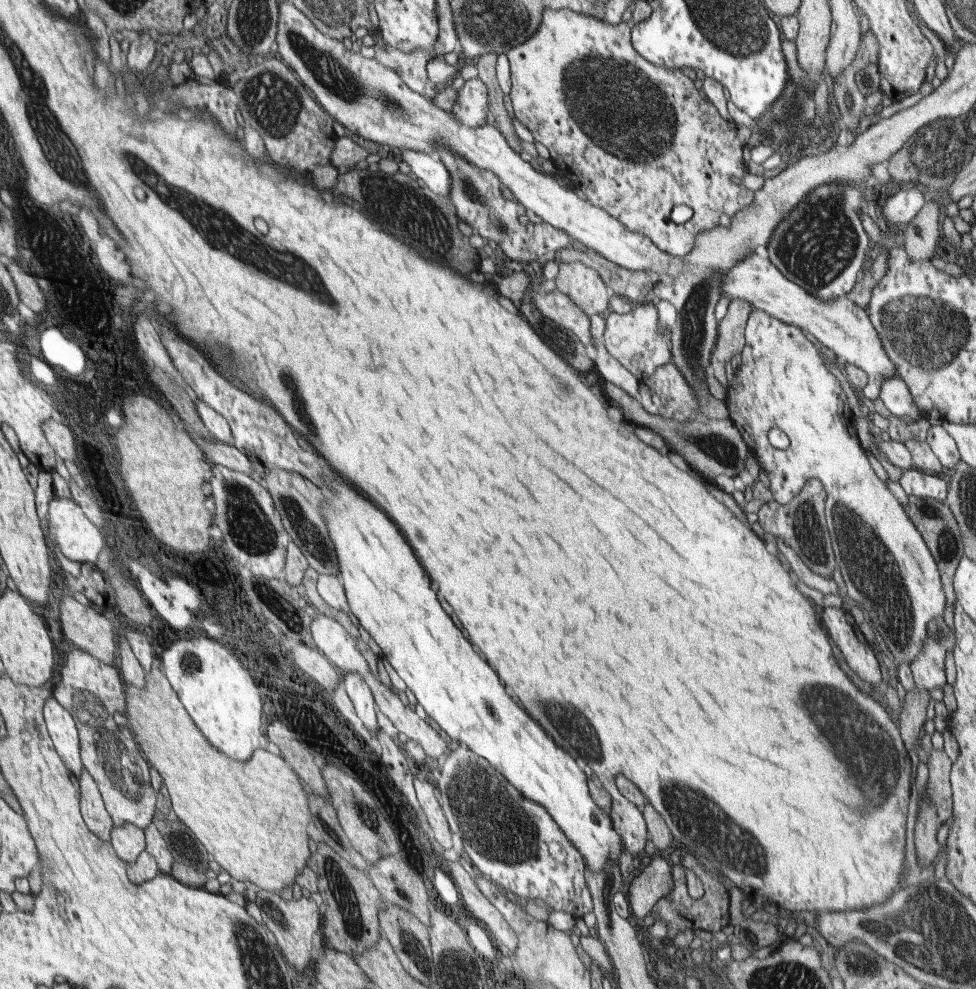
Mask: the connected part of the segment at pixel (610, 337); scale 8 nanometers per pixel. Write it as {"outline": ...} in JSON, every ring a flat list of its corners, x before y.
{"outline":[[648,300,634,305,626,314,607,312,604,344,607,351,640,380,650,376,656,367,672,362,669,330,660,322,658,309]]}

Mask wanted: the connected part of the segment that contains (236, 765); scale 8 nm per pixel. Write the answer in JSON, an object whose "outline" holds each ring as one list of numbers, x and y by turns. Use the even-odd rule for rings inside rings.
{"outline":[[156,654,152,659,150,672,145,672,144,689,125,683,126,712,117,713,117,723,130,728,134,733,138,746,146,753,146,758,154,765,163,784,167,786,172,810,177,818,192,830,192,834,221,868,240,882,252,882,258,888,280,894,286,886,293,886,296,875,304,870,310,858,308,826,312,824,312,813,304,788,292,770,293,765,282,756,270,754,266,750,254,752,252,760,248,762,230,760,230,757,215,748,197,727,197,723,170,685,161,663,160,656]]}

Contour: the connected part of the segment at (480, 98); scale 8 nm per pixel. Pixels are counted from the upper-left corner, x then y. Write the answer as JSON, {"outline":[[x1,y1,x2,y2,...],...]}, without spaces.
{"outline":[[477,77,466,81,459,91,456,90,458,98,450,112,450,116,454,116,454,120,468,128,484,126,489,105,489,102,486,102,486,86,484,84,485,82]]}

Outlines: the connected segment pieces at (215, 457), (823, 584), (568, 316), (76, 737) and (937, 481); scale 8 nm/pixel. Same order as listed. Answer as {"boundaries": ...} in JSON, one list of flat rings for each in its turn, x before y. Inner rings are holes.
{"boundaries":[[[217,438,215,439,216,443,200,442,198,439,198,444,202,446,203,451,206,452,210,460,228,468,237,469,238,472,247,475,254,474,254,465,243,452,240,452,234,444,226,444]],[[776,537,776,541,781,551,782,560,791,571,796,573,796,576,798,576,797,578,800,578,799,580,804,582,808,587,824,593,824,595,837,595,838,586,834,579,827,579,812,572,812,570,809,570,800,559,796,558,796,554,794,550,792,550,792,547,786,545,782,538]],[[558,289,546,294,534,293,530,290,527,299,532,301,544,316,554,322,555,326,562,325,585,346,594,345,590,334,591,317,569,296]],[[51,696,45,702,44,715,49,735,61,759,65,761,76,778,81,776,83,769,81,737,72,713]],[[912,468,903,470,899,483,908,495,946,501,948,484,941,476,928,476]]]}

